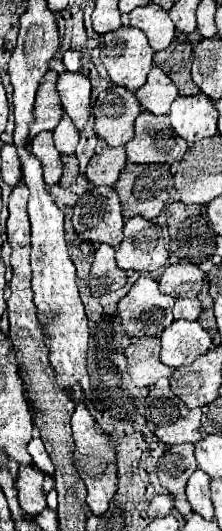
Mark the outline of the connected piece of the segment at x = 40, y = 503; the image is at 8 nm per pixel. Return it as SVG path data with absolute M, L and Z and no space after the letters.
M20 465L16 475L16 491L18 491L18 503L28 515L38 515L46 507L46 497L42 491L44 475L36 471L36 467Z

